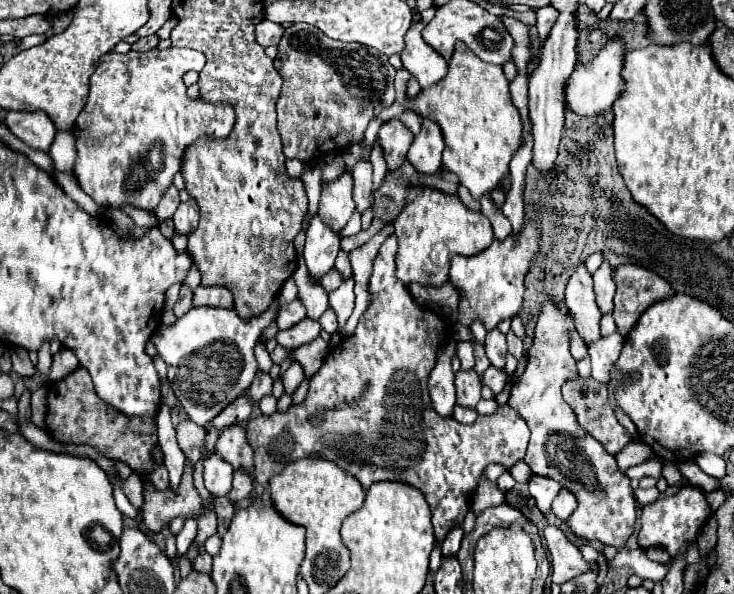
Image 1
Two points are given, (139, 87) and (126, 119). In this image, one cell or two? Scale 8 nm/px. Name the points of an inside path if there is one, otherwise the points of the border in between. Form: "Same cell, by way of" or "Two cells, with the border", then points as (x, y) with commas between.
Same cell, by way of (127, 102)

